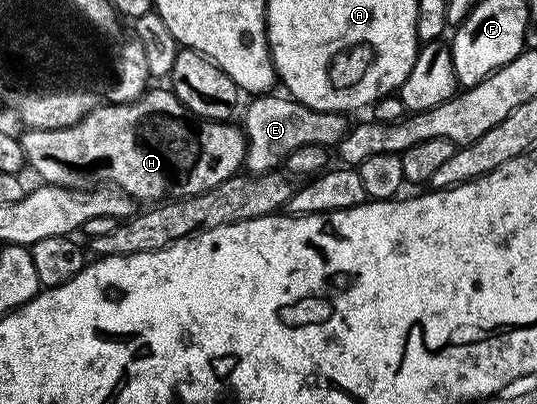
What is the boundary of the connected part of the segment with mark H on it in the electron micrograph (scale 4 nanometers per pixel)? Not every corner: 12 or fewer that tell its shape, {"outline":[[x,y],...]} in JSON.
{"outline":[[173,91],[21,132],[43,184],[136,201],[243,170],[246,136]]}

